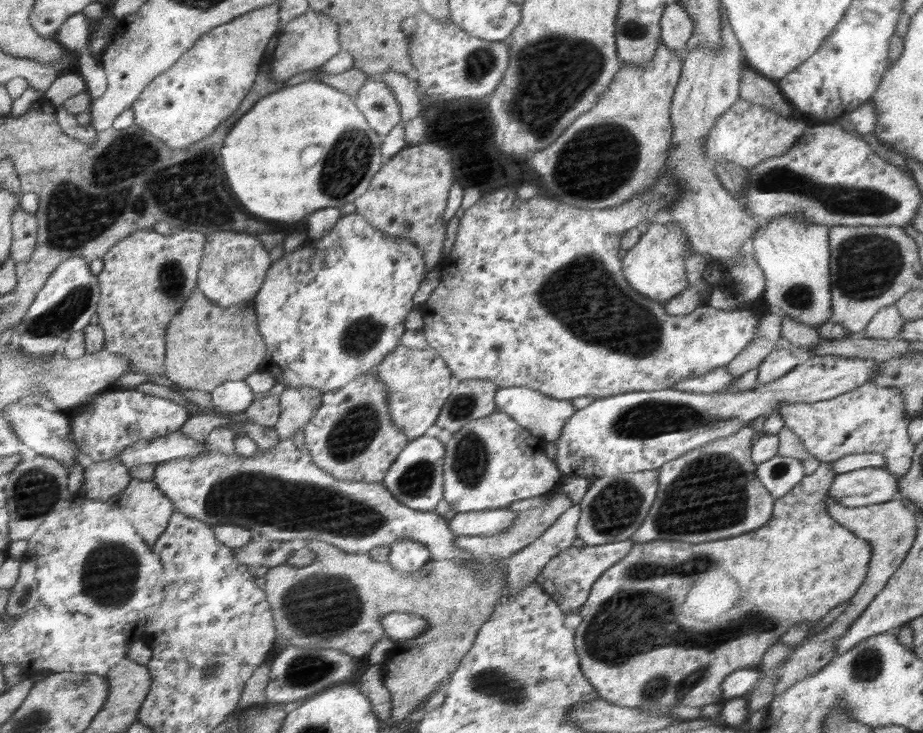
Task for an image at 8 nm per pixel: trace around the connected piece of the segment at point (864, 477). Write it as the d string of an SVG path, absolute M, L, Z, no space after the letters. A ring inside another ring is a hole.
M884 467L859 468L837 474L828 488L828 496L850 508L891 501L897 492L895 476Z

